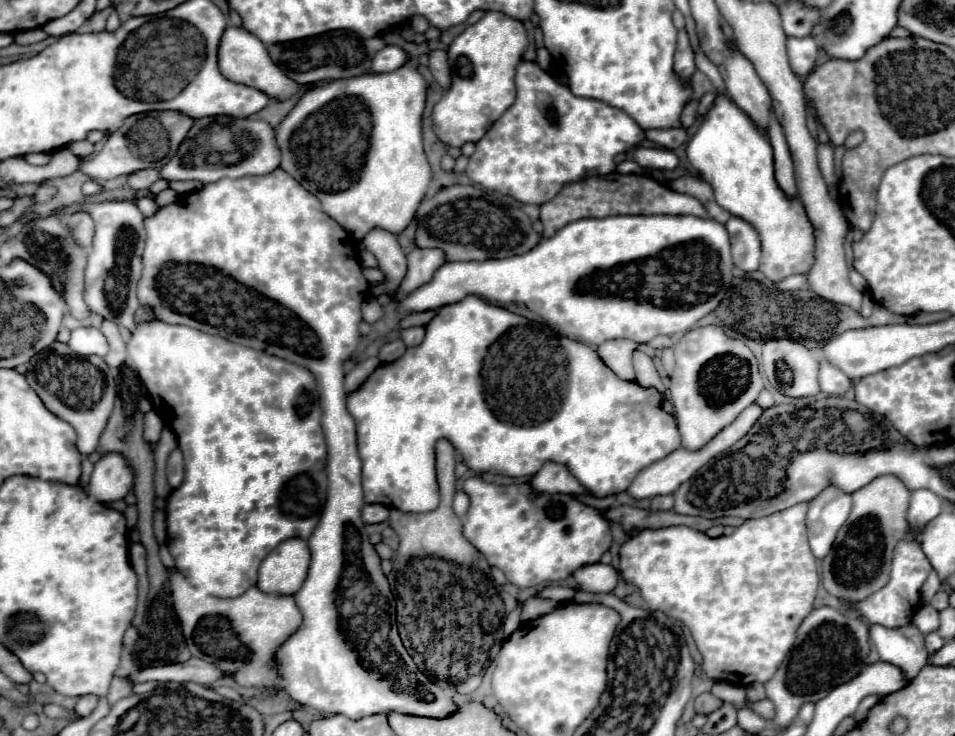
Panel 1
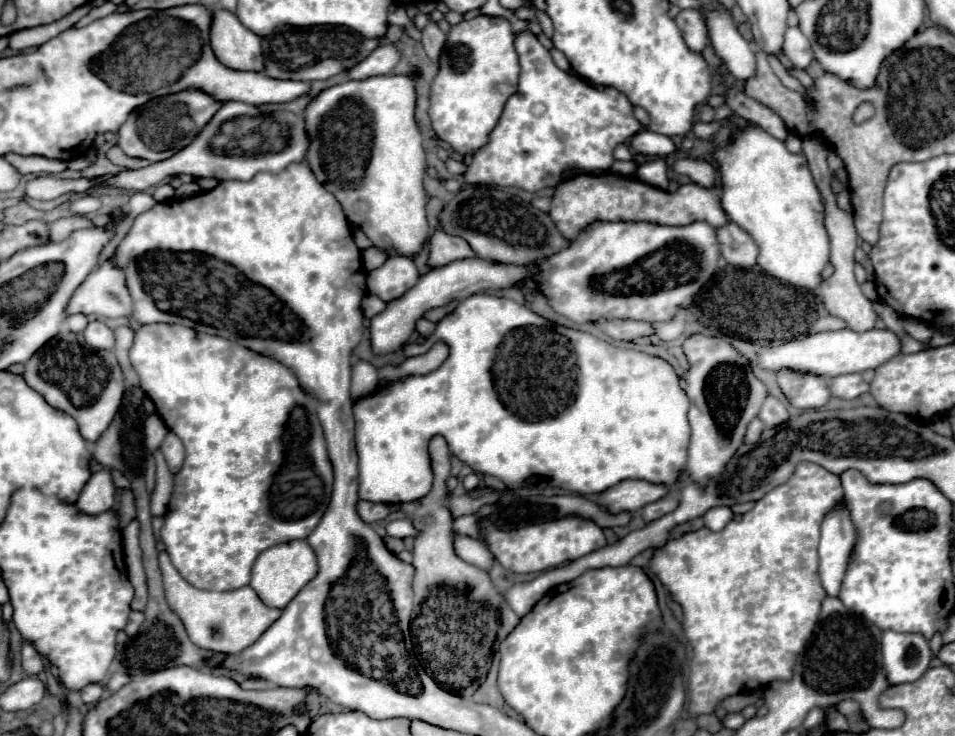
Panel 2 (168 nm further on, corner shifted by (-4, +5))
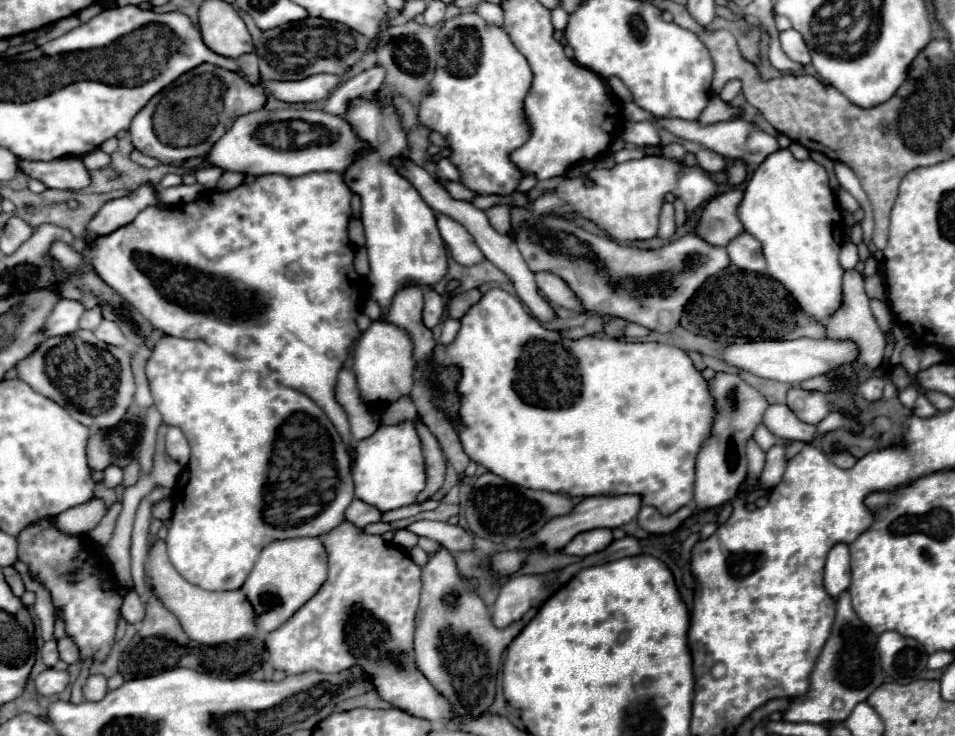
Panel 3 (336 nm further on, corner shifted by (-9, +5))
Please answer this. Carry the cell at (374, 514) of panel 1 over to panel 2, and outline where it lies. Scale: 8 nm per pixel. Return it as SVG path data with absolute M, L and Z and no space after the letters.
M361 500L357 504L357 510L359 510L359 516L369 524L387 518L391 512L391 508L387 504L375 504L375 502L365 502L365 500Z

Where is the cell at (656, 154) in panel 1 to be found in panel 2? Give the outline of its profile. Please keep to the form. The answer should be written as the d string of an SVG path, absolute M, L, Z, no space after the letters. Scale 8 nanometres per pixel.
M641 130L639 134L635 134L631 138L631 148L643 156L655 156L655 158L665 158L677 150L669 136L655 134L651 130Z

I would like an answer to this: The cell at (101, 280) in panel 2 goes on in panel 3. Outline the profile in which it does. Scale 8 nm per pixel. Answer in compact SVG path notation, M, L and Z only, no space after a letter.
M60 300L52 314L48 316L48 322L44 324L44 336L64 336L78 330L78 320L82 316L84 308L80 302L74 300Z

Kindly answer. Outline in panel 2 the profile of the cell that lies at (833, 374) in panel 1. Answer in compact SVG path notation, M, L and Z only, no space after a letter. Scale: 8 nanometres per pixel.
M843 374L839 378L831 378L829 380L829 390L837 398L853 400L859 394L867 392L869 390L869 384L861 378L861 374Z

